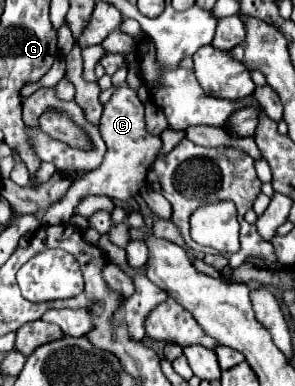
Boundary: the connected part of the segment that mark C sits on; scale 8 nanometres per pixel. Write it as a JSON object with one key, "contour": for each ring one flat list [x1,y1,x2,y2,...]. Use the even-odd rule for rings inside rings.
{"contour":[[120,68,112,76,112,86,114,86,112,98,104,104,104,112,100,118,100,132,102,132,102,140,106,142,104,160,96,170,90,170,72,182,66,196,60,202,52,204,44,212,44,216,42,216,44,224,66,224,70,220,74,208,78,206,78,202,90,194,92,196,110,196,120,202,136,196,140,186,146,180,146,168,154,162,156,154,162,148,160,136,152,136,146,130,144,104,140,102,138,94,134,90,130,90,126,84,126,68]]}

